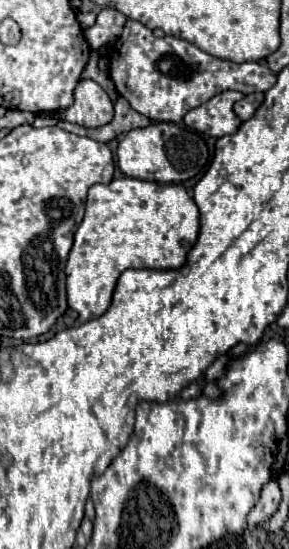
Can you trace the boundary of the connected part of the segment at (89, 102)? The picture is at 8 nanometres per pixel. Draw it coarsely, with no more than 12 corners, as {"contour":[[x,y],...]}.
{"contour":[[83,79],[75,103],[59,115],[83,127],[113,119],[99,83]]}

